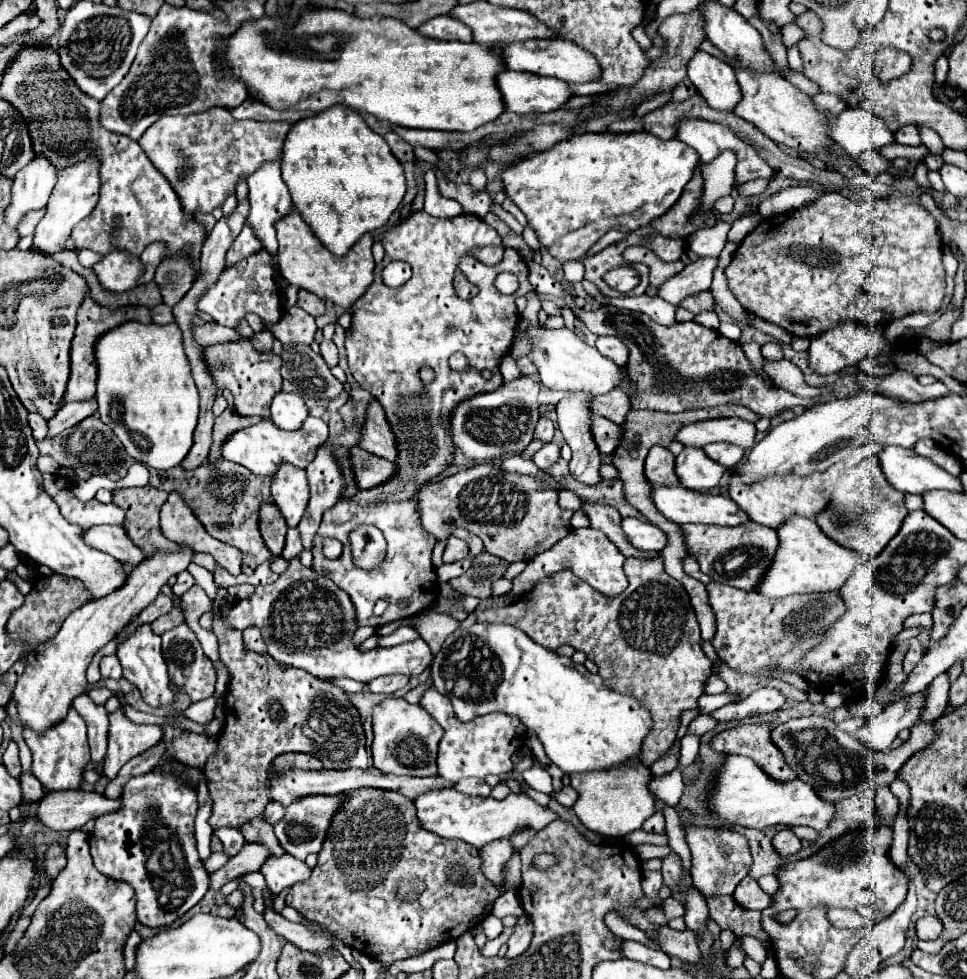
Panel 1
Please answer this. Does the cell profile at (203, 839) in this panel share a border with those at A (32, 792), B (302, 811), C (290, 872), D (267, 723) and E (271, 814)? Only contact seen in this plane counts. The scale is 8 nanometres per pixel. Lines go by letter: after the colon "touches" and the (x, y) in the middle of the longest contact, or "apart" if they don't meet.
A: apart
B: apart
C: apart
D: touches (209, 815)
E: apart

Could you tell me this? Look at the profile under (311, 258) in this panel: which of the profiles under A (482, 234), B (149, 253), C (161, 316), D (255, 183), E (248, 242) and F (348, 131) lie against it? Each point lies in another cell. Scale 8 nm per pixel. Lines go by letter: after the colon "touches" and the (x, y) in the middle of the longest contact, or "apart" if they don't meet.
A: touches (367, 287)
B: apart
C: apart
D: touches (275, 231)
E: apart
F: touches (321, 241)

